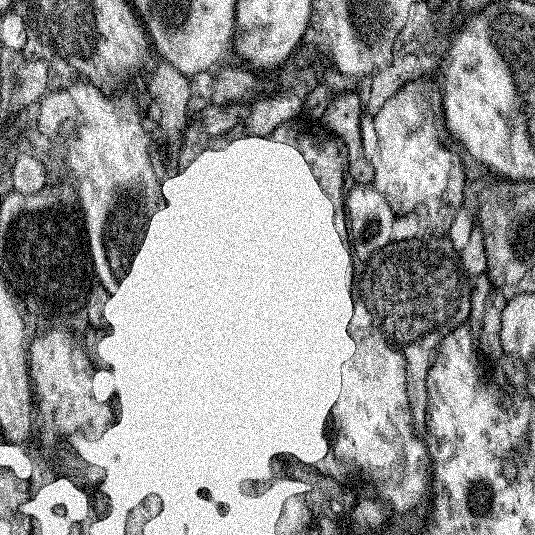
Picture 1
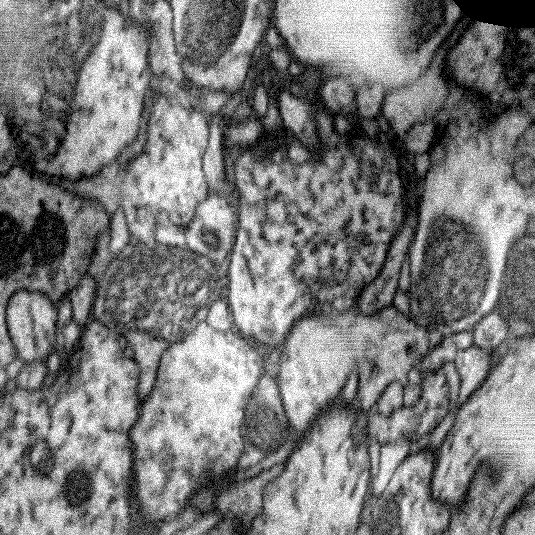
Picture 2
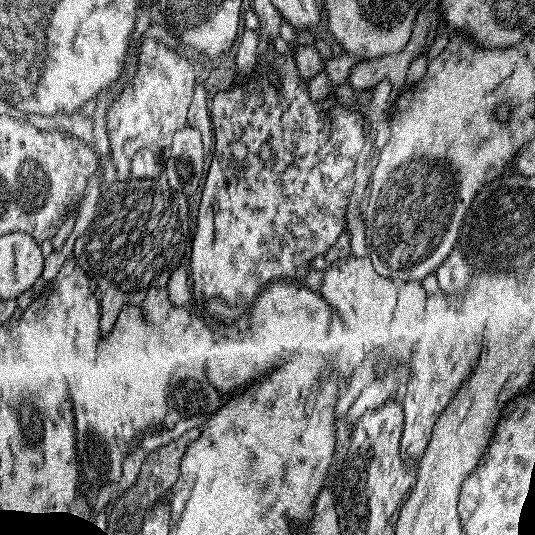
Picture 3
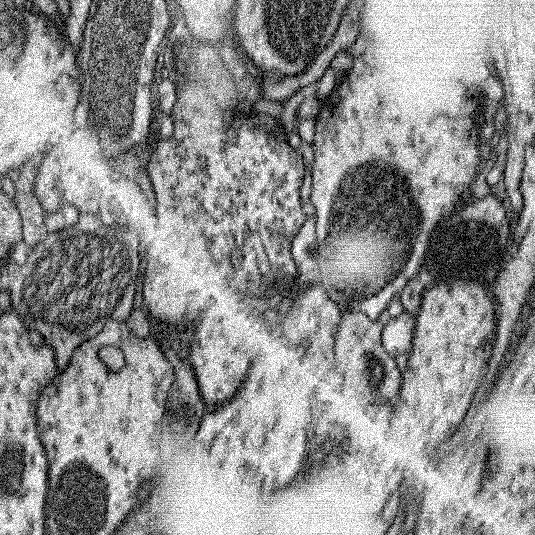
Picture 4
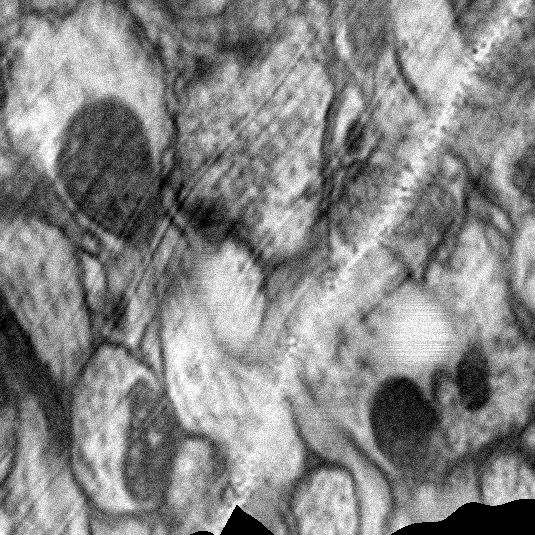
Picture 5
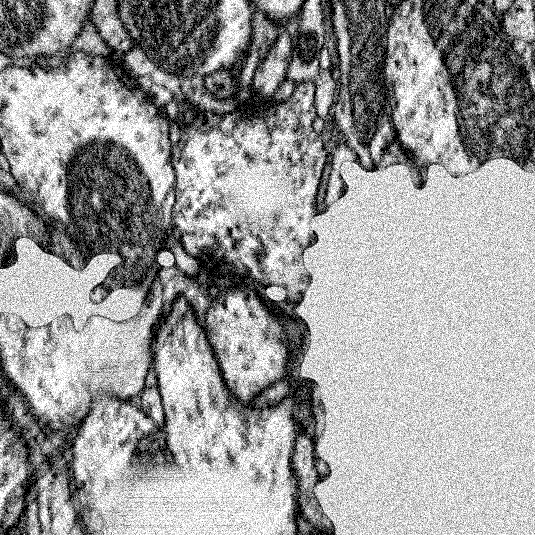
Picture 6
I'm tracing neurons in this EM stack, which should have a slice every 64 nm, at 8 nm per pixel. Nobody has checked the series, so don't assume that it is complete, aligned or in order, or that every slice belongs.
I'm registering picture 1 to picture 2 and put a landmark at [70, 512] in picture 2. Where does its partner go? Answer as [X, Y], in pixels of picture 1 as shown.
[487, 522]

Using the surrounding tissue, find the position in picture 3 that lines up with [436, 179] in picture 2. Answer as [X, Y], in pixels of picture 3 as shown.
[407, 130]

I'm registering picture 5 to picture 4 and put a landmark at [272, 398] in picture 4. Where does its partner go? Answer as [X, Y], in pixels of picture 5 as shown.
[197, 356]

